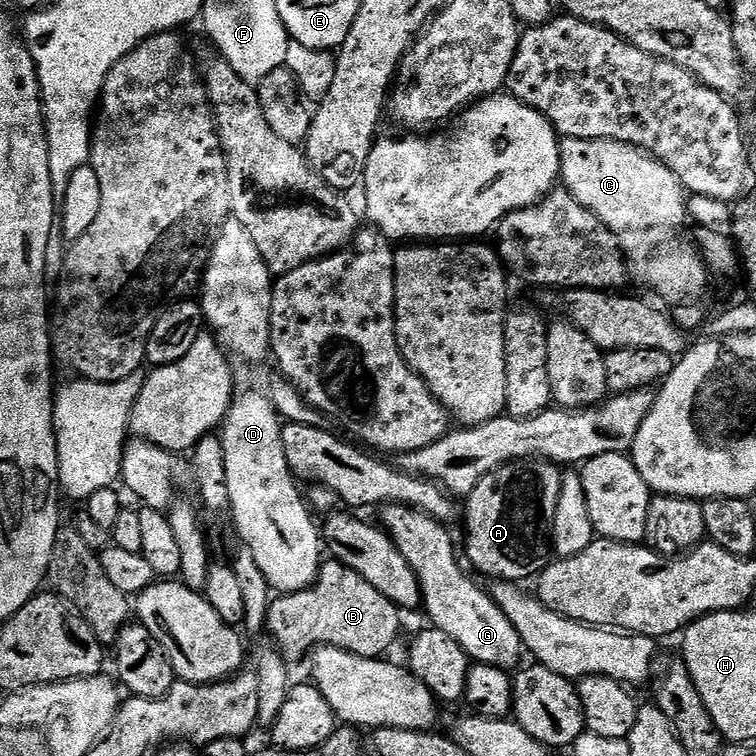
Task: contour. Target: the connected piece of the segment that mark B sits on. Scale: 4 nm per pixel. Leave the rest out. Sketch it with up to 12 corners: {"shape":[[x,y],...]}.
{"shape":[[338,560],[277,595],[267,635],[295,662],[383,657],[401,609]]}

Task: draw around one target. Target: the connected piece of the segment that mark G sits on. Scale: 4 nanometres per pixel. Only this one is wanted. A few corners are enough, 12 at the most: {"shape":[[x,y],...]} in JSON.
{"shape":[[405,504],[384,524],[416,571],[431,627],[509,670],[514,622],[464,573],[449,529]]}

